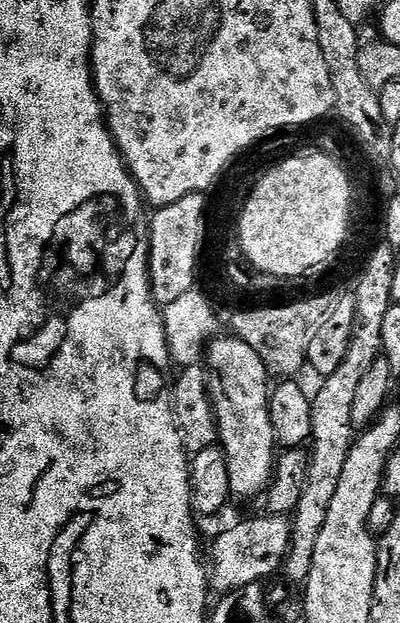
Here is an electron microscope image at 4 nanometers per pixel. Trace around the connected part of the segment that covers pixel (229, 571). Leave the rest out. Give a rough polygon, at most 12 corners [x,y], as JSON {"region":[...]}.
{"region":[[284,516],[248,518],[217,536],[210,586],[244,591],[281,569]]}

